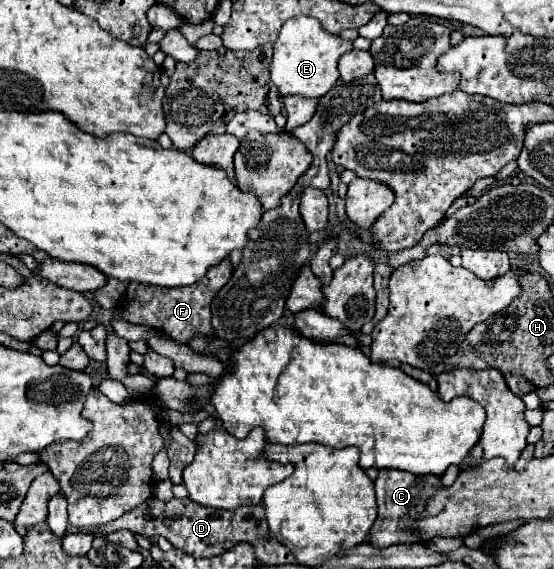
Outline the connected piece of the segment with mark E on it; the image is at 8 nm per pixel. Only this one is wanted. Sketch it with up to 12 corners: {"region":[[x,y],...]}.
{"region":[[311,16],[275,40],[271,80],[281,96],[321,98],[353,44]]}

